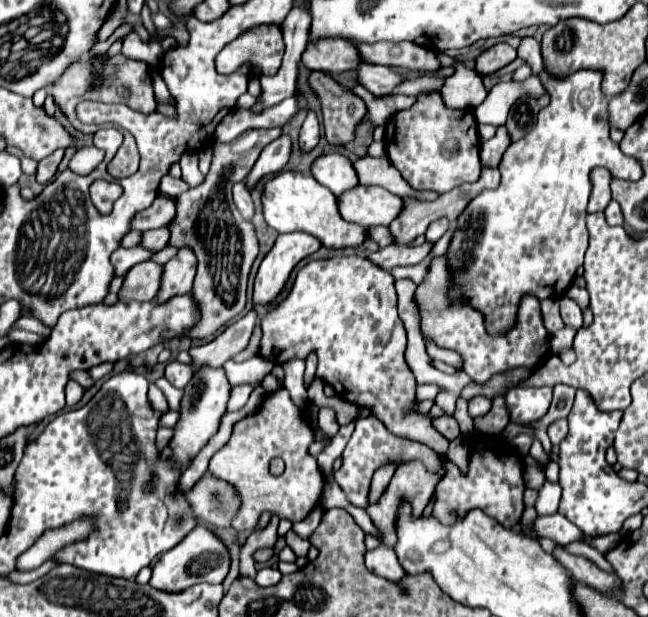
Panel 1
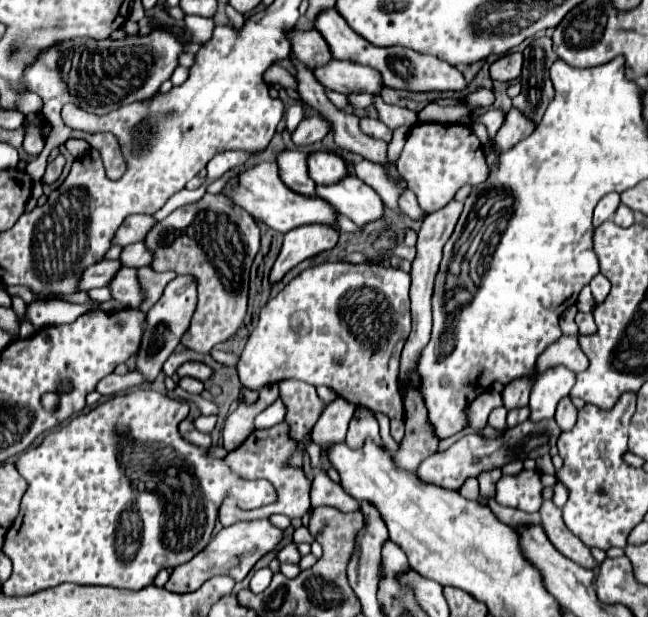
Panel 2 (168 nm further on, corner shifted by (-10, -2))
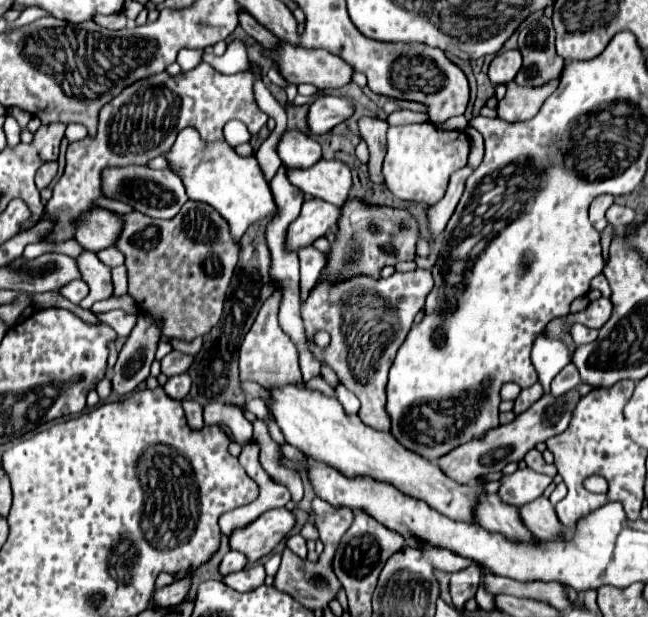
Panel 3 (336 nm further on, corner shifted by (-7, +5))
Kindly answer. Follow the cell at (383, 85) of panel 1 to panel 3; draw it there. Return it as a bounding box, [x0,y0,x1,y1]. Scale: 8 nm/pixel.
[267,44,355,88]

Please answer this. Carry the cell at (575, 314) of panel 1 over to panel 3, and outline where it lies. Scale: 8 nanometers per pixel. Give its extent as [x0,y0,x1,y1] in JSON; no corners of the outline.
[571,324,597,346]

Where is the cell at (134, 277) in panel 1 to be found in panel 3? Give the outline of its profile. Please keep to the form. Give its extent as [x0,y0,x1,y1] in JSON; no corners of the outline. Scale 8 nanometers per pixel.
[77,252,113,308]

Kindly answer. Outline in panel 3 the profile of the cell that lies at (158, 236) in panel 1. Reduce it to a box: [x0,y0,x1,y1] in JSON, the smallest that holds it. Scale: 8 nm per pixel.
[97,246,123,268]

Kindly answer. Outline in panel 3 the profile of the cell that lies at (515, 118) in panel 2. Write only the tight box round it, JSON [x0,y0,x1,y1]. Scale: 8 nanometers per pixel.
[497,80,559,122]

